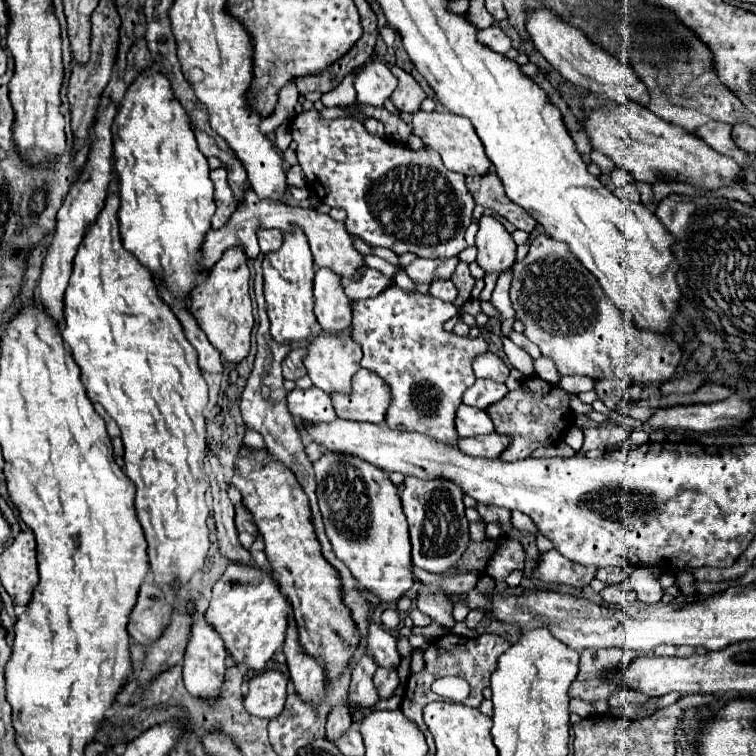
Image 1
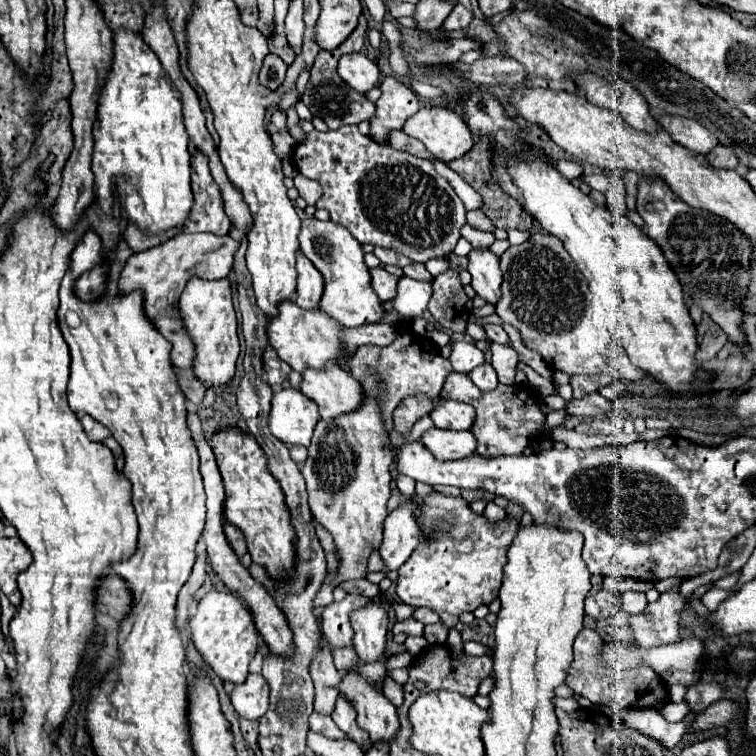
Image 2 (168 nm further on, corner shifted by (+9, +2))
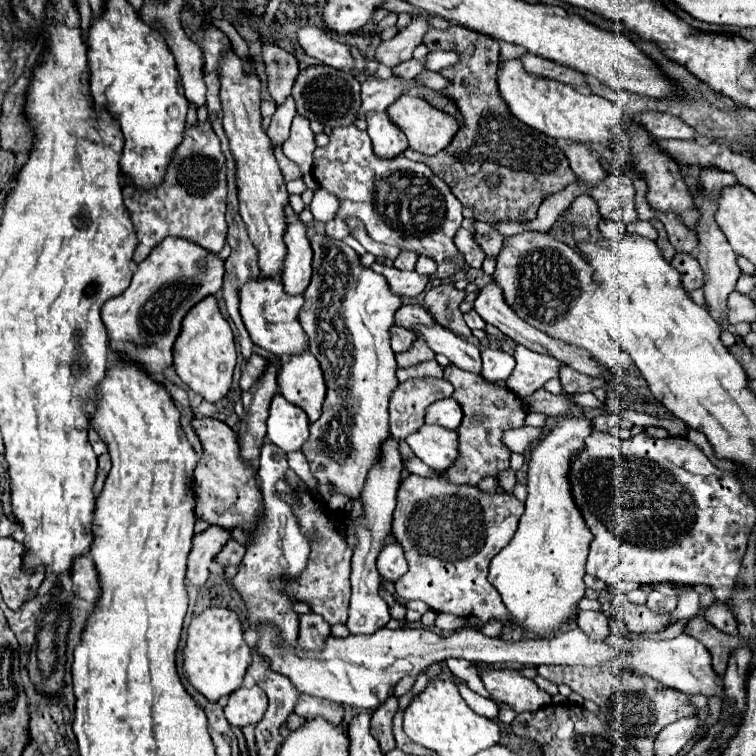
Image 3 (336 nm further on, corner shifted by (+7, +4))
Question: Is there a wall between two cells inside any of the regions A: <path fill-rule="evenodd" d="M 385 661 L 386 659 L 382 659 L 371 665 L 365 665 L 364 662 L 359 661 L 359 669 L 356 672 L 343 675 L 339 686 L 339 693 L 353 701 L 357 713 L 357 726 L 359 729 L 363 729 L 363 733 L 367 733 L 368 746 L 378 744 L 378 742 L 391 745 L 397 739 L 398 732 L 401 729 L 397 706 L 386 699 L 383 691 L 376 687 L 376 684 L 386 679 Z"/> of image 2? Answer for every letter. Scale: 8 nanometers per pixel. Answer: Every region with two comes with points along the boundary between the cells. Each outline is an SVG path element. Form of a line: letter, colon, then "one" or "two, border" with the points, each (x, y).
A: one

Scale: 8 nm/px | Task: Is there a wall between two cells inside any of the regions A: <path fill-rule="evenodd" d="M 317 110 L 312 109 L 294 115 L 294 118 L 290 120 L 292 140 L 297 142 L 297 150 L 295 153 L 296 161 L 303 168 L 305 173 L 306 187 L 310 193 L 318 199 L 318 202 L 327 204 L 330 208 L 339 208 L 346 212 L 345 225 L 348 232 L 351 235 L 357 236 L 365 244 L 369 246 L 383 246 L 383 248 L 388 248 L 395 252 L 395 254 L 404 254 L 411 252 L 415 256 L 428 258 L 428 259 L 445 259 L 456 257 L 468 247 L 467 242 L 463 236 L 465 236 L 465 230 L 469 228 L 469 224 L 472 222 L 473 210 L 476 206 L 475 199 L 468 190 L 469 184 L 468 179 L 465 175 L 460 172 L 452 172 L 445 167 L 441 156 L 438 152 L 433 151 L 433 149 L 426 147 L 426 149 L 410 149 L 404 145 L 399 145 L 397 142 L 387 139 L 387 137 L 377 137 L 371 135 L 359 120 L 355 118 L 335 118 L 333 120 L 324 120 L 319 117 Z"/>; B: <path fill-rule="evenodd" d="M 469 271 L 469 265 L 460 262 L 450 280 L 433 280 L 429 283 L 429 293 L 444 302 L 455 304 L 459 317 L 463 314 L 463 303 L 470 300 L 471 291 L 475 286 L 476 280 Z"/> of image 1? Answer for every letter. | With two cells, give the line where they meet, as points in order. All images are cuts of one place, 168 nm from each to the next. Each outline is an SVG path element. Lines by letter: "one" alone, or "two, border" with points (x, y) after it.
A: one
B: two, border (450, 278), (457, 292), (452, 302)

